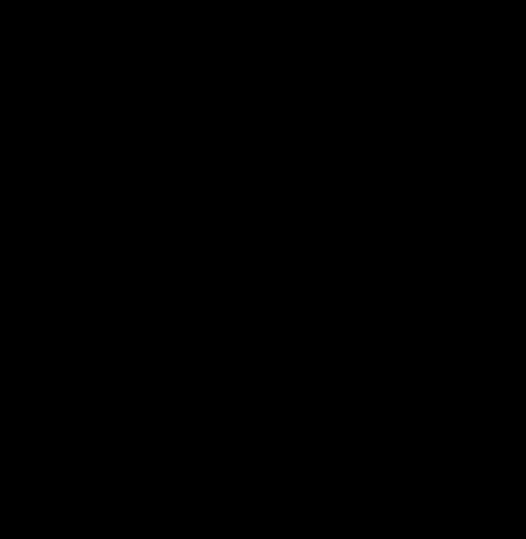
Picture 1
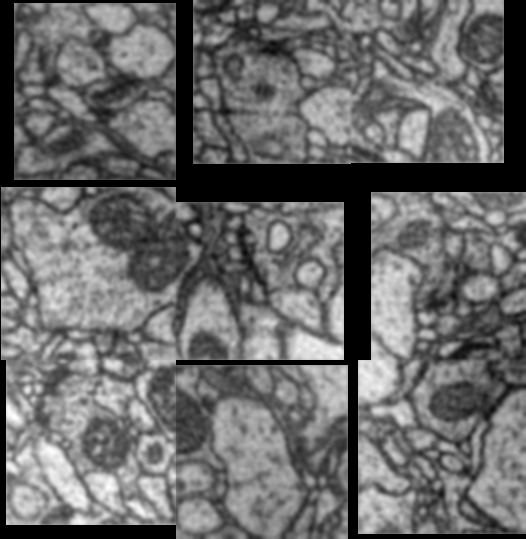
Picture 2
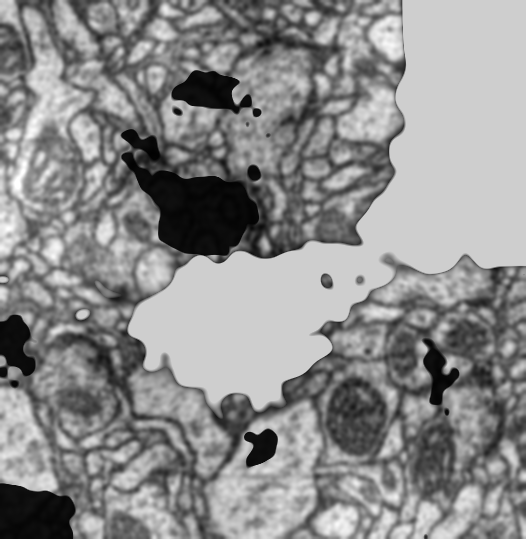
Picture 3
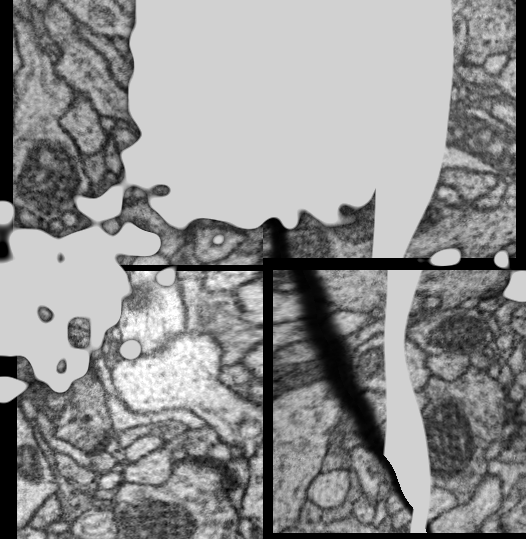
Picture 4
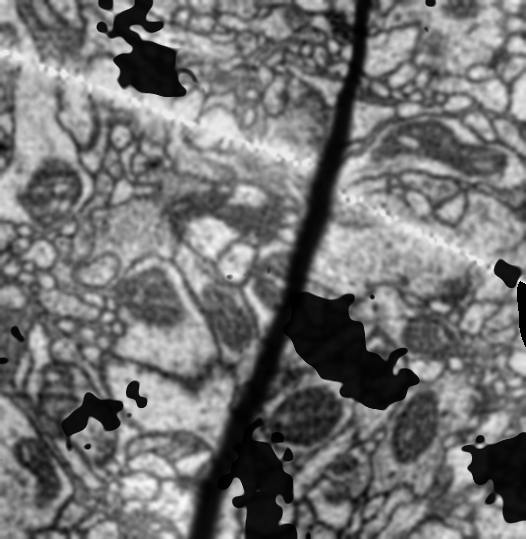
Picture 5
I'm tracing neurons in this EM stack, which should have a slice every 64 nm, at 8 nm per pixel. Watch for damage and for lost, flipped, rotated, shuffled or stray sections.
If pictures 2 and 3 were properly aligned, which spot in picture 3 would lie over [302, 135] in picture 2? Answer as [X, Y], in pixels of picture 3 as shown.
[228, 138]

